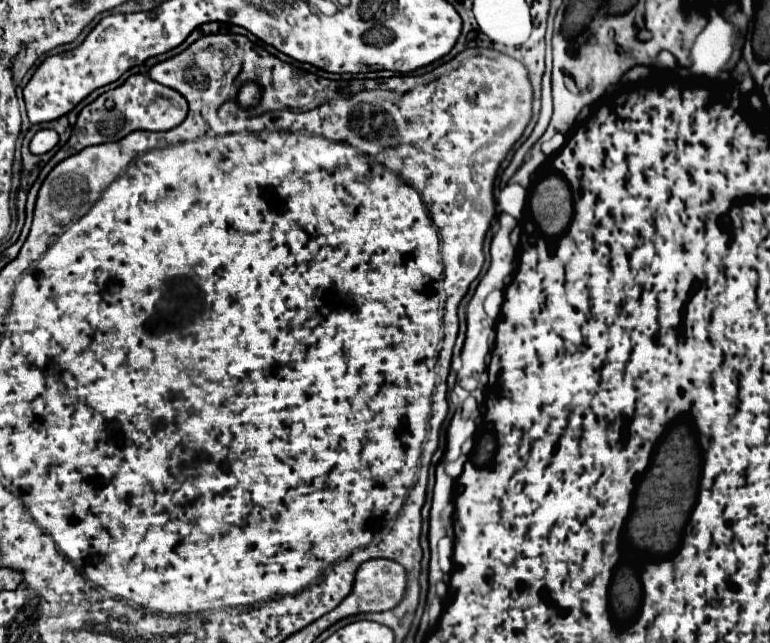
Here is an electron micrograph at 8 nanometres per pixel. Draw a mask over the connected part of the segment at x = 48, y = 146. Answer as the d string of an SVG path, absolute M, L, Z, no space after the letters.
M40 130L30 142L32 154L44 154L50 152L58 144L58 132L56 130Z

